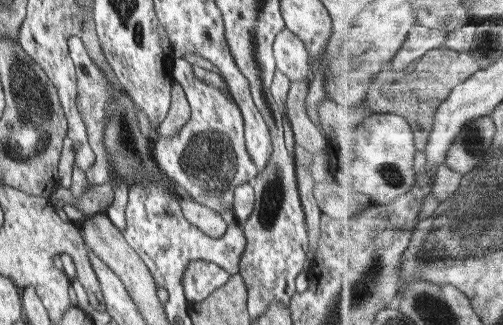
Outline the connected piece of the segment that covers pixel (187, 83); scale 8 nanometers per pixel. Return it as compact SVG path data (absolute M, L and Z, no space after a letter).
M174 58L171 66L172 76L176 80L183 93L186 94L190 105L190 120L179 130L177 136L167 140L159 140L154 144L154 160L163 175L171 183L179 185L191 198L211 209L217 211L234 210L234 189L239 185L253 182L257 176L255 163L247 152L244 138L244 120L240 108L233 100L233 97L223 93L221 89L201 81L194 74L192 64L184 58Z

